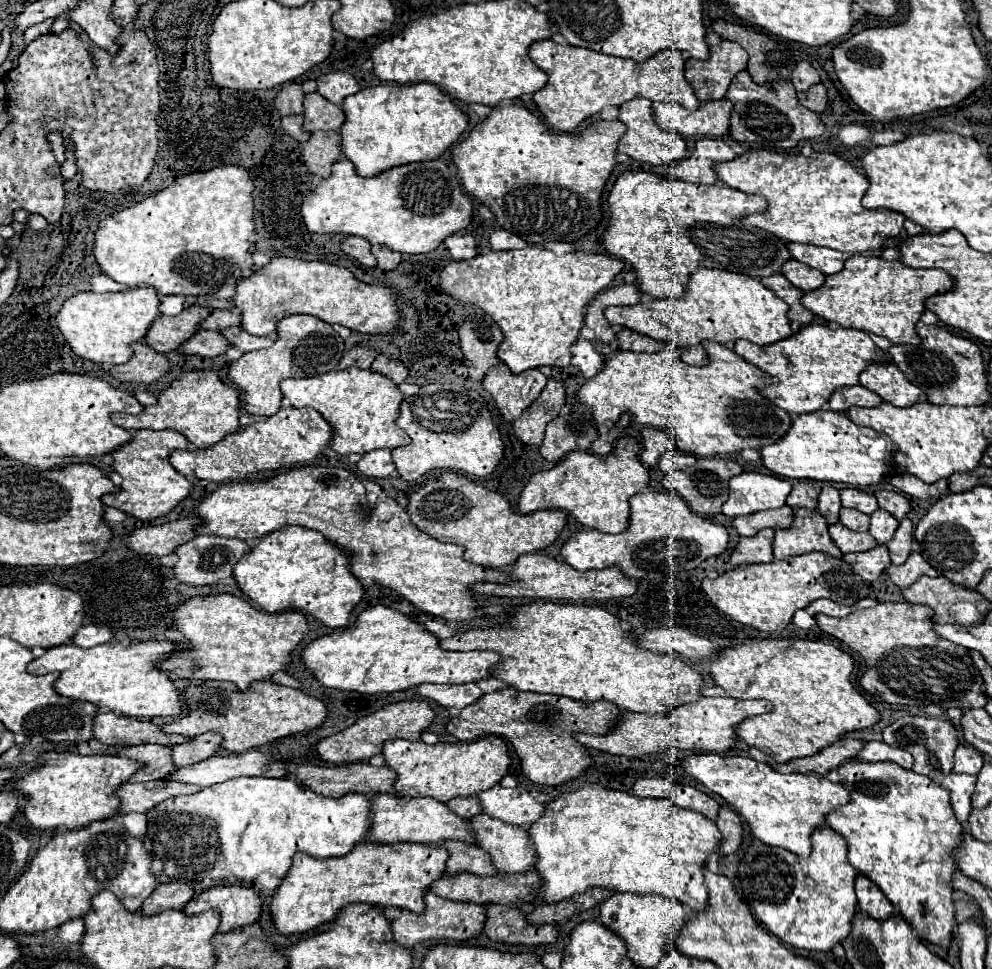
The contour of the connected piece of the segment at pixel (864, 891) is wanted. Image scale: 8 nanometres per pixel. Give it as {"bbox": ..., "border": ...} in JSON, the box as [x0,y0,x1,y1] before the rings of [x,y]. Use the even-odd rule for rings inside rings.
{"bbox":[854,874,894,918],"border":[[[858,874],[856,882],[854,882],[854,890],[856,890],[860,910],[866,912],[868,916],[872,916],[872,918],[888,918],[892,914],[892,910],[894,910],[892,902],[888,902],[888,898],[884,898],[882,890],[872,880]]]}

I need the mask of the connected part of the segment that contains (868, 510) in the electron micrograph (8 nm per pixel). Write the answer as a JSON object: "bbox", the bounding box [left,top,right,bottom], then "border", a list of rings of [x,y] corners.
{"bbox":[840,488,878,514],"border":[[[842,488],[840,490],[842,496],[842,506],[846,508],[856,508],[864,514],[872,514],[878,508],[878,502],[874,498],[874,494],[866,492],[866,490],[852,490],[852,488]]]}

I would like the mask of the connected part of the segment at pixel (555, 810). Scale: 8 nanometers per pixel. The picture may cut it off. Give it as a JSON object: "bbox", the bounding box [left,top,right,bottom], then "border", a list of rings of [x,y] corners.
{"bbox":[528,782,720,910],"border":[[[580,782],[576,790],[560,794],[548,802],[542,816],[530,826],[528,836],[536,850],[534,868],[540,874],[540,886],[534,888],[534,894],[542,902],[558,902],[576,892],[604,886],[614,892],[660,894],[676,898],[690,910],[704,910],[706,888],[702,880],[702,866],[706,858],[716,852],[720,842],[720,832],[712,820],[676,806],[670,798],[638,798],[590,782]]]}

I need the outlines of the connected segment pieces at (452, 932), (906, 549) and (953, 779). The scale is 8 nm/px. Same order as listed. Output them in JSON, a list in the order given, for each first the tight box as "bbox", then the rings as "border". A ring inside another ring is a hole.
[{"bbox":[390,892,484,948],"border":[[[434,892],[424,894],[424,904],[426,904],[426,908],[420,914],[416,914],[412,910],[400,910],[398,918],[390,920],[394,940],[400,946],[410,948],[422,940],[468,940],[468,938],[474,938],[482,932],[484,908],[480,904],[446,900],[446,898],[436,896]]]},{"bbox":[886,516,912,564],"border":[[[904,516],[900,520],[900,526],[898,530],[894,532],[894,538],[892,542],[886,542],[888,550],[890,550],[890,558],[892,558],[892,564],[902,564],[906,562],[908,554],[912,552],[912,522],[908,516]]]},{"bbox":[940,774,976,826],"border":[[[950,774],[940,782],[942,788],[950,790],[952,810],[962,826],[966,826],[968,814],[972,810],[970,796],[974,792],[974,784],[976,784],[976,776],[968,776],[968,774]]]}]

